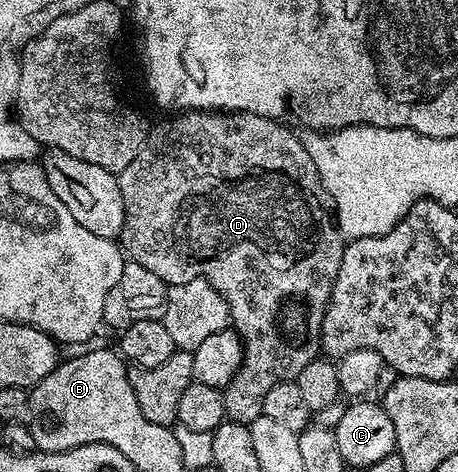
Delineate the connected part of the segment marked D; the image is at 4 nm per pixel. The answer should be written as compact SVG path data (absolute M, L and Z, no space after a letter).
M185 111L177 117L157 138L150 140L139 151L139 155L135 155L135 159L131 159L131 163L127 163L125 170L118 176L119 191L123 195L123 211L125 212L125 227L124 232L129 233L129 249L127 245L127 253L132 260L137 261L143 267L147 267L147 271L155 271L155 275L159 275L159 279L163 279L168 286L178 285L184 281L190 281L194 275L205 278L211 283L211 287L215 287L215 291L219 291L223 295L223 299L229 304L229 320L232 328L237 330L237 334L241 336L245 350L241 356L241 365L237 368L237 373L225 384L225 415L226 418L240 425L251 424L255 419L263 416L263 399L267 399L267 391L271 391L271 387L276 387L278 383L284 381L296 381L299 371L303 371L303 367L307 367L307 363L318 360L321 353L321 324L325 318L325 311L331 299L331 291L335 287L335 279L339 275L339 263L343 263L343 251L345 250L346 242L343 240L341 230L337 227L337 219L333 208L333 199L323 187L319 171L315 167L315 163L311 159L311 155L305 149L305 142L300 136L296 137L287 126L281 125L280 120L271 117L260 117L254 113L227 113L224 111Z

